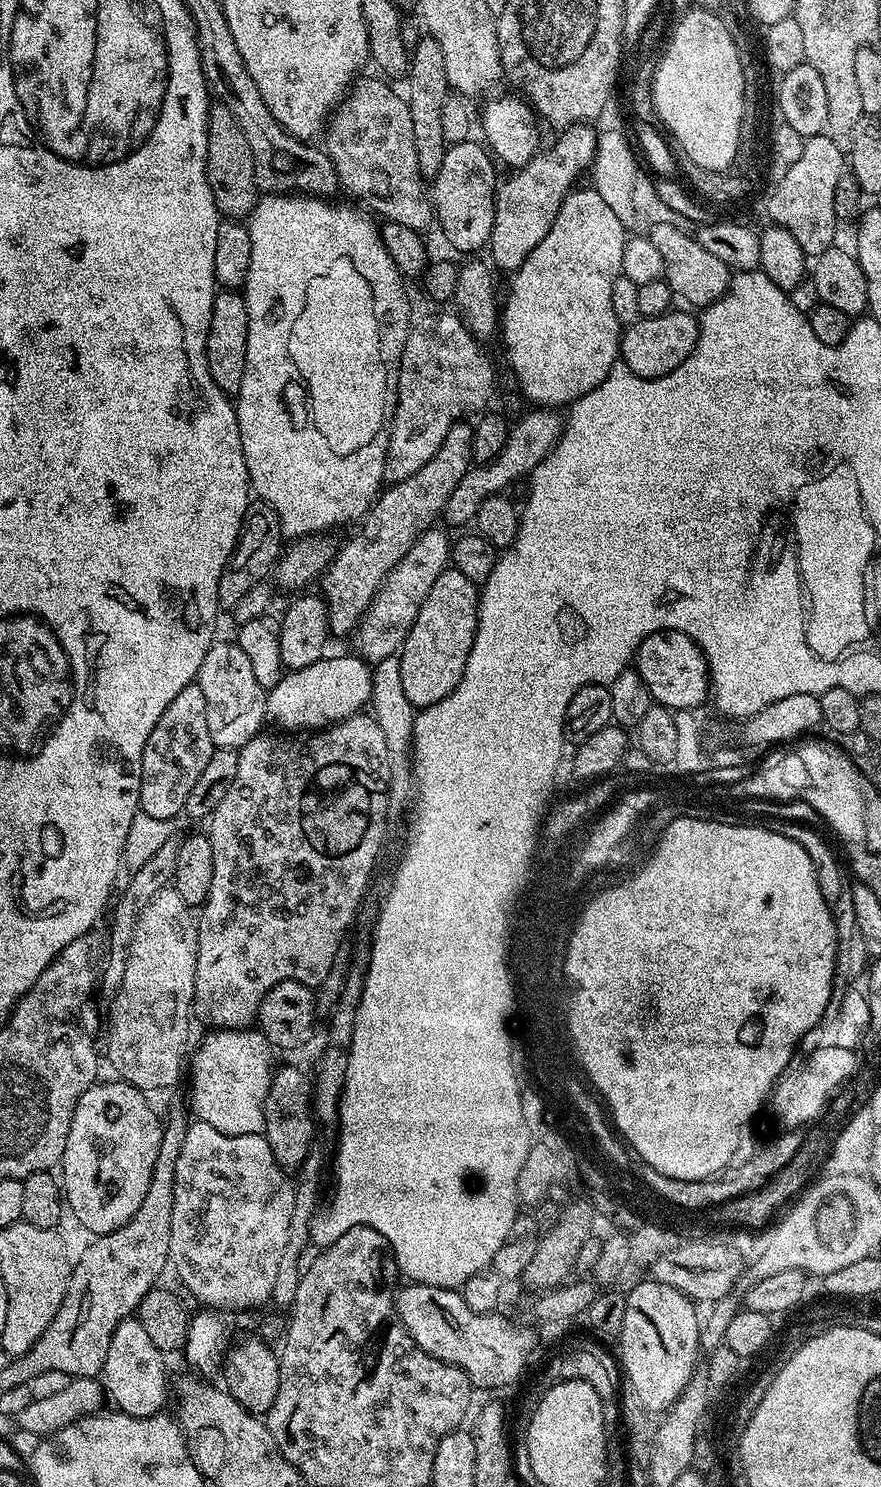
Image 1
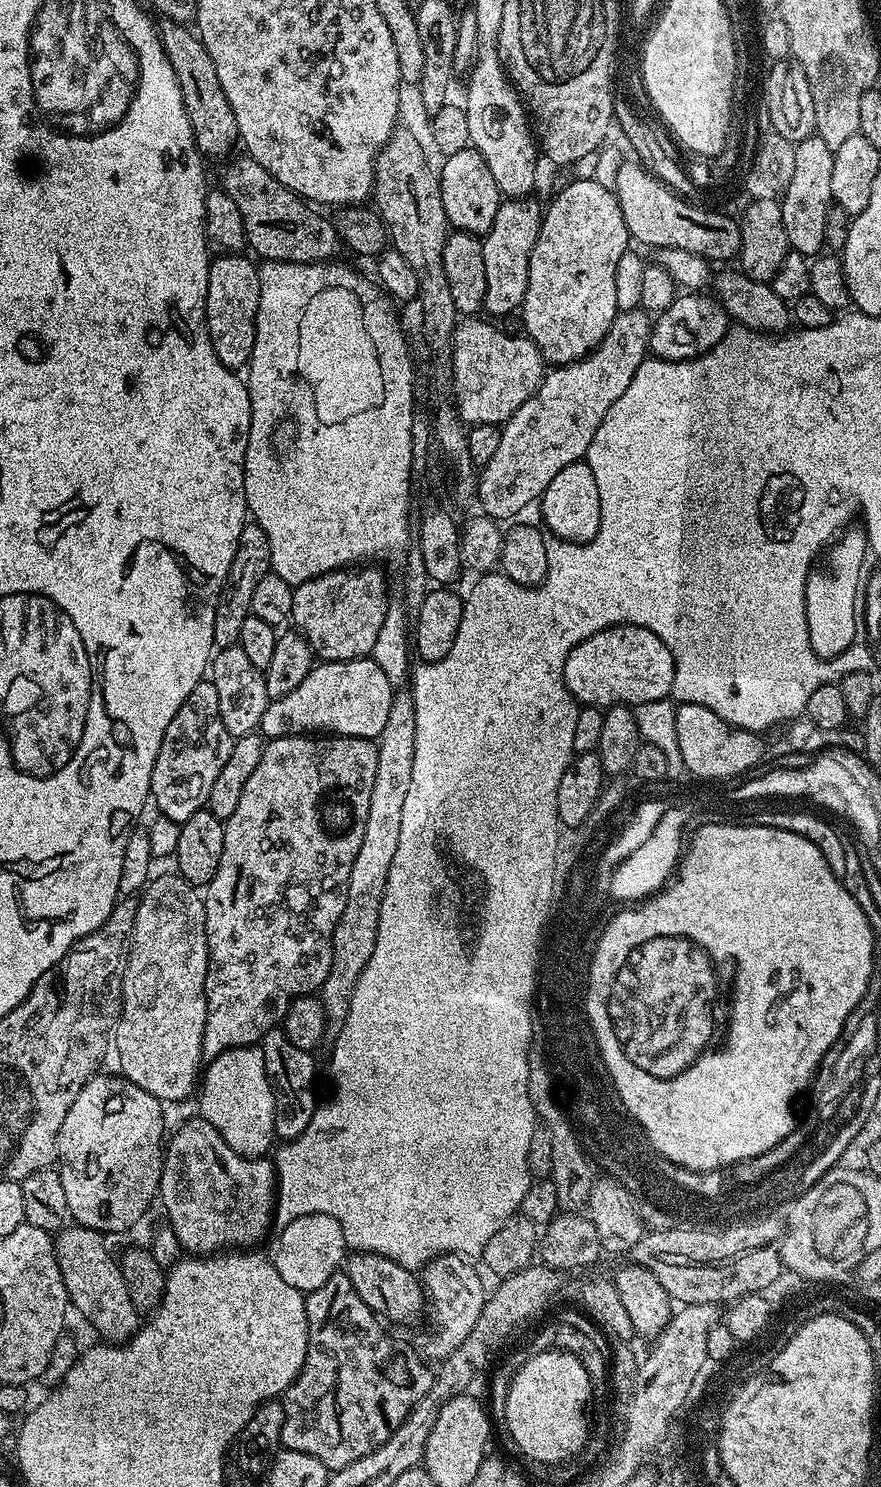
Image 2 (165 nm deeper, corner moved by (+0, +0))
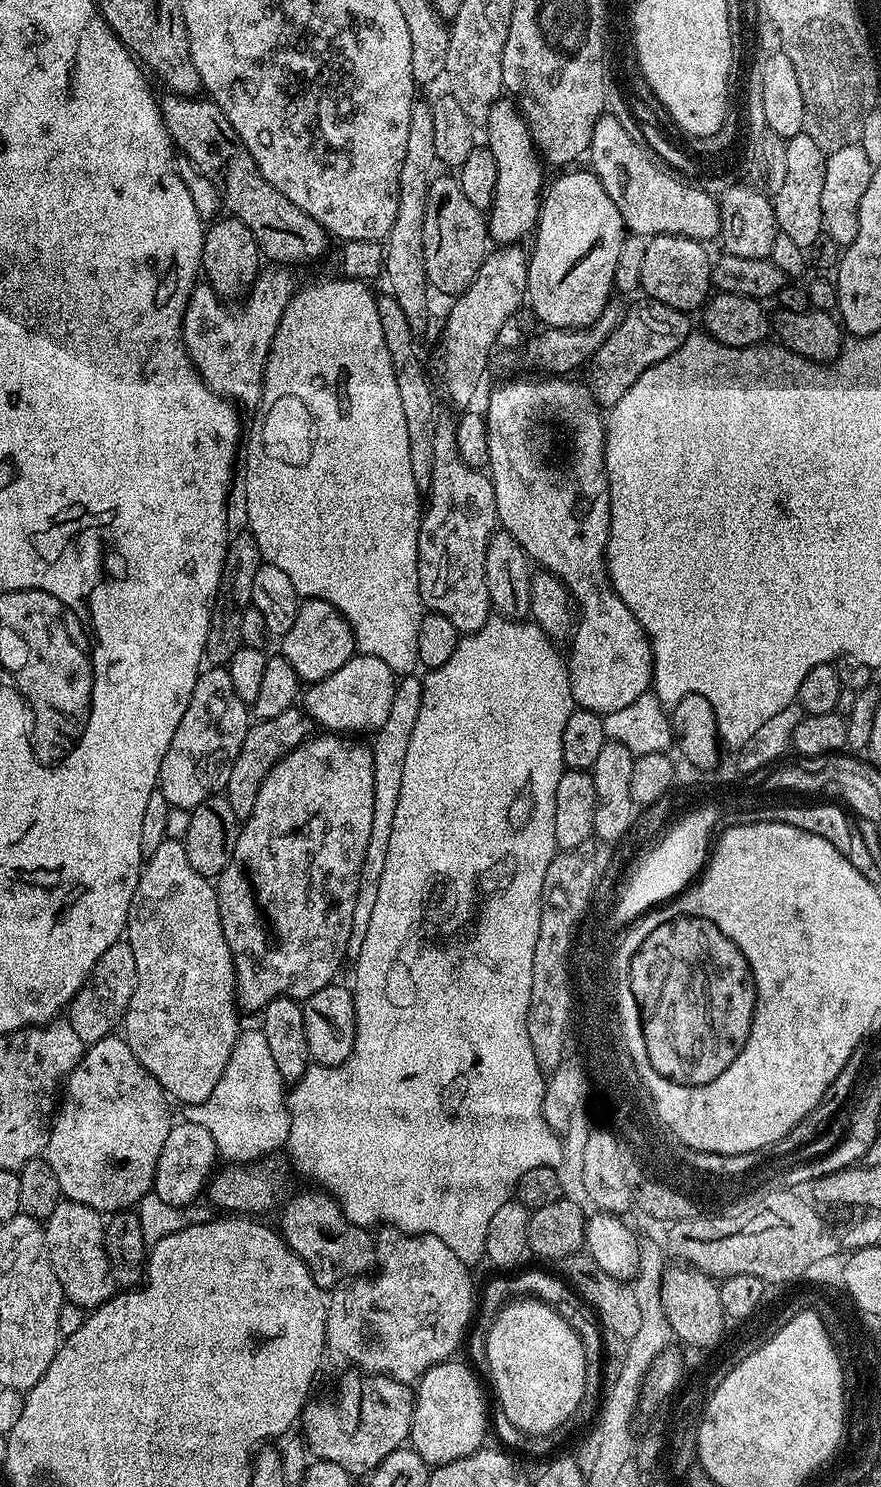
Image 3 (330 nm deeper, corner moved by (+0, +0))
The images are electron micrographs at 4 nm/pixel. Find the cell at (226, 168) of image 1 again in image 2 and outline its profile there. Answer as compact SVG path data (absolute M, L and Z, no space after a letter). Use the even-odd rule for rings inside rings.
M164 20L159 29L162 46L170 58L170 66L174 66L178 74L182 102L194 130L197 148L208 158L224 155L227 157L227 152L232 147L237 147L240 138L238 122L234 122L234 110L230 110L230 102L226 102L226 94L222 94L222 82L218 82L218 70L214 70L214 62L210 62L206 46L202 46L199 35L188 24Z

